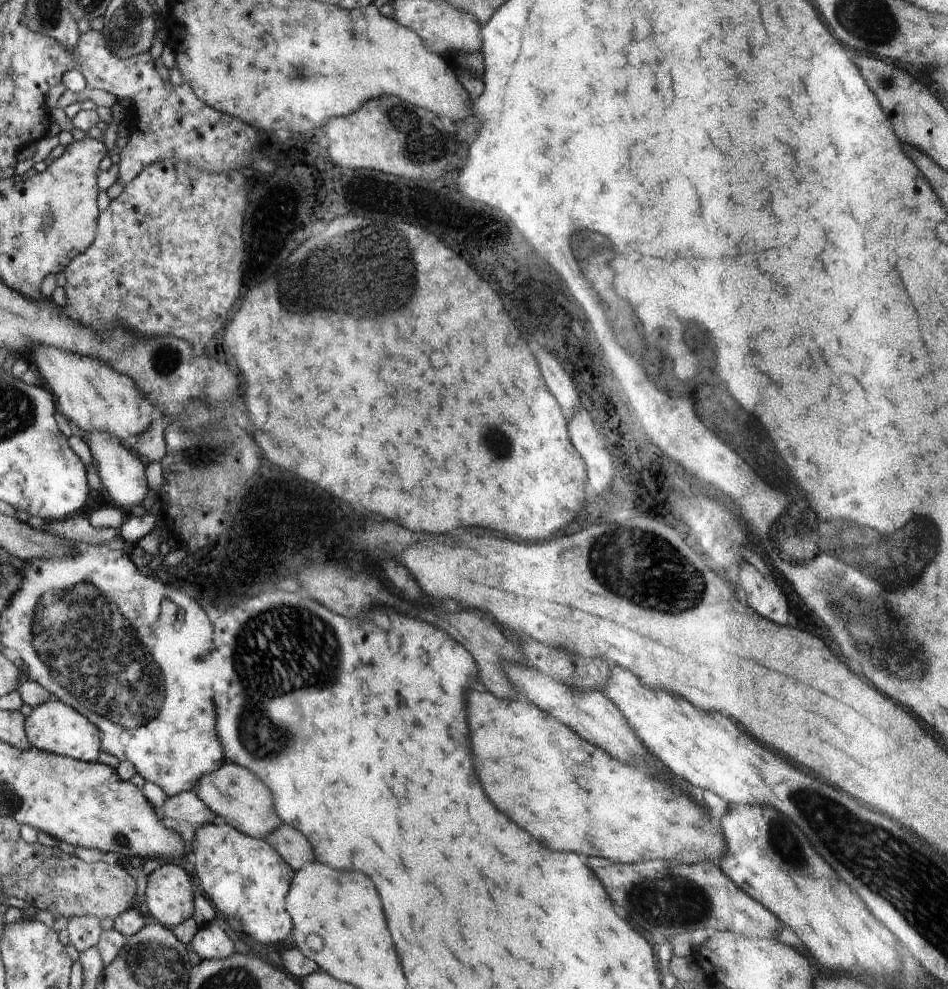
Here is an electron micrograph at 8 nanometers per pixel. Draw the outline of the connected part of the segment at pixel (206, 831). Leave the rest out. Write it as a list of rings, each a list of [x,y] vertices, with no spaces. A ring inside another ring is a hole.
[[[212,821],[210,824],[198,827],[192,841],[194,853],[194,872],[200,879],[200,886],[206,892],[207,899],[217,914],[226,918],[234,918],[244,926],[246,934],[252,934],[260,944],[280,944],[292,932],[292,922],[285,908],[285,898],[294,876],[294,870],[288,863],[264,840],[238,832],[233,826],[222,821]]]

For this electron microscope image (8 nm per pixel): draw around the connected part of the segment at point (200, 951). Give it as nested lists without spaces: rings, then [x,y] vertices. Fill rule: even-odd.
[[[216,922],[198,927],[191,944],[193,951],[207,961],[223,959],[235,952],[234,943]]]

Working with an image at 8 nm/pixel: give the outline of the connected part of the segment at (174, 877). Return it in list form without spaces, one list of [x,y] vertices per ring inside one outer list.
[[[173,863],[155,868],[147,878],[145,903],[151,921],[169,929],[192,917],[194,894],[188,873]]]

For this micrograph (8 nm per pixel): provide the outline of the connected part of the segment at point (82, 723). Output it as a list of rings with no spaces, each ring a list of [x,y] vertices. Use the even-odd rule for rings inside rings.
[[[50,698],[40,706],[32,709],[25,718],[25,730],[33,750],[46,751],[52,754],[66,755],[79,761],[96,763],[100,754],[100,731],[74,707]]]

